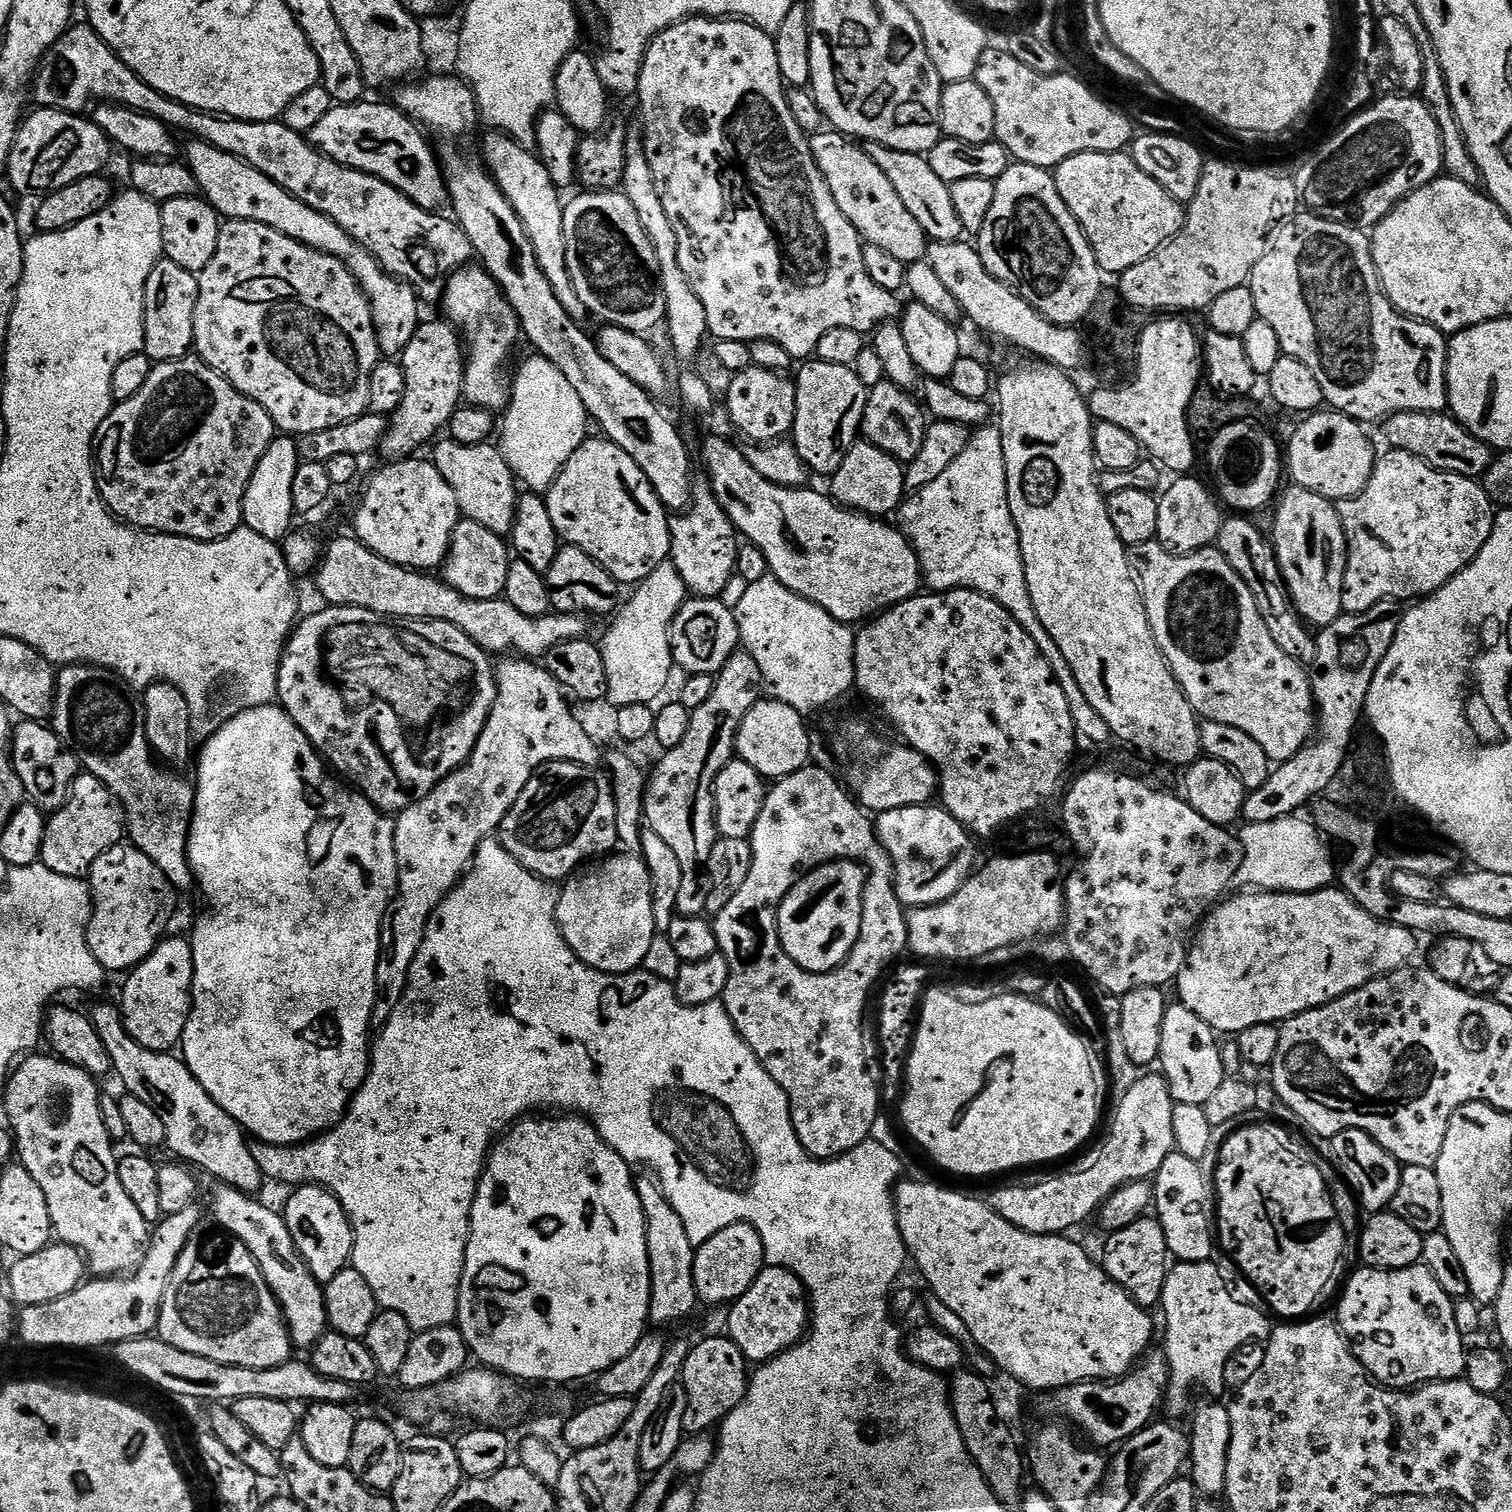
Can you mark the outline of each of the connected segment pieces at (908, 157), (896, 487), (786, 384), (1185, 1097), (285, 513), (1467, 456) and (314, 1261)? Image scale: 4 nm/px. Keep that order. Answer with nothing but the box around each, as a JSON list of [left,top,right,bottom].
[[866,144,965,242],[830,442,905,517],[728,366,796,444],[1159,1002,1225,1104],[243,434,301,542],[1383,412,1494,478],[282,1184,356,1285]]

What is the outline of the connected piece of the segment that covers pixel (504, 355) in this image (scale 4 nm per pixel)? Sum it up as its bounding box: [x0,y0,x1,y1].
[442,266,522,414]

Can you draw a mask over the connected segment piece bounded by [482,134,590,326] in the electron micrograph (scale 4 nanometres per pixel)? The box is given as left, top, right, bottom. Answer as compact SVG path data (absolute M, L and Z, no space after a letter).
M492 134L496 136L488 136L484 140L484 156L482 152L482 160L486 165L492 177L496 179L496 184L504 191L504 197L514 206L514 210L518 214L518 218L522 222L522 226L526 230L526 234L530 238L530 242L534 246L534 254L538 258L538 262L542 266L542 270L546 274L546 278L550 278L550 286L554 286L554 294L558 294L558 302L562 302L562 306L566 310L566 314L570 314L570 318L574 318L574 322L581 326L587 325L590 320L588 307L584 305L584 298L576 292L576 284L570 278L570 270L566 266L566 238L564 237L564 204L560 196L561 189L554 186L554 182L550 178L550 174L546 170L546 166L541 162L539 155L535 151L523 148L512 137L503 134Z

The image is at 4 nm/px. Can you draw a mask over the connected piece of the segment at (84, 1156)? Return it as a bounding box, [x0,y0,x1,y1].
[2,1054,150,1277]

